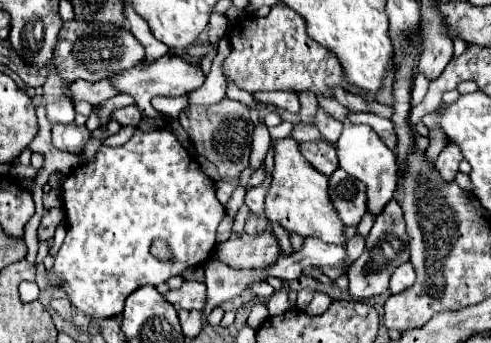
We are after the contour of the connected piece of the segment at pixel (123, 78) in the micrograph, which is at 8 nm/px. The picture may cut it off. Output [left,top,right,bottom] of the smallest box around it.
[113,55,205,119]

